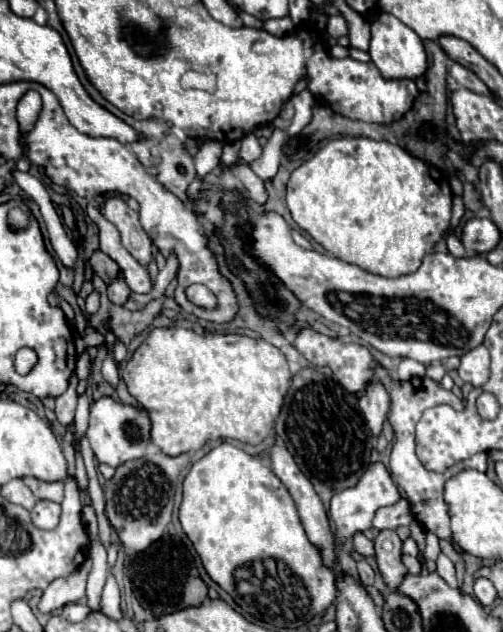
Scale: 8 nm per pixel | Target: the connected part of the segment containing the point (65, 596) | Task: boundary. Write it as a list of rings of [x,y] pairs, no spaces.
[[[85,560],[73,574],[53,580],[45,588],[45,592],[37,604],[39,612],[49,614],[53,610],[59,610],[65,604],[79,602],[85,596],[85,582],[87,582],[89,570],[91,570],[91,560]]]

